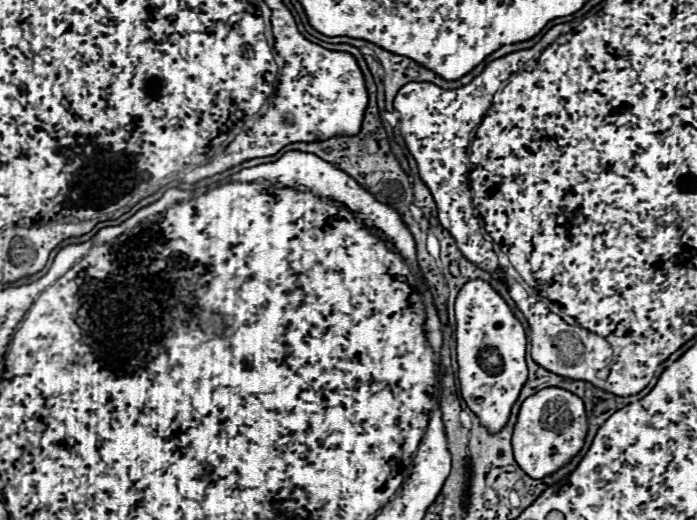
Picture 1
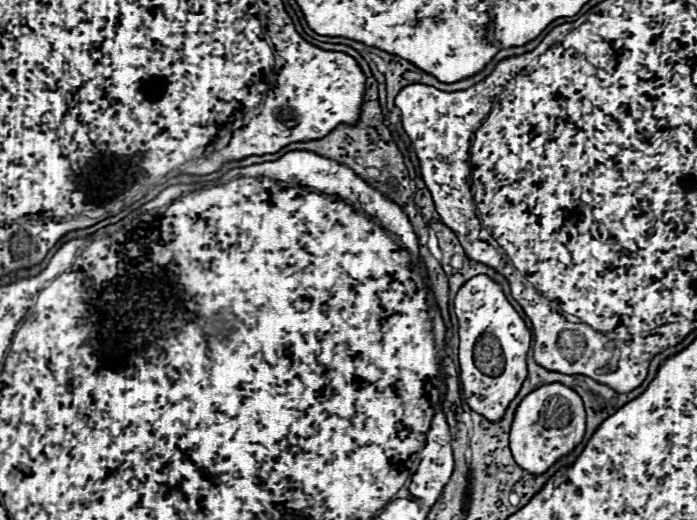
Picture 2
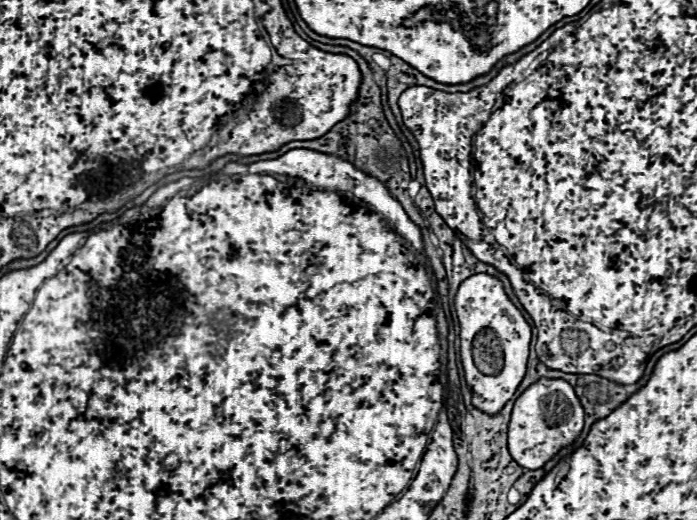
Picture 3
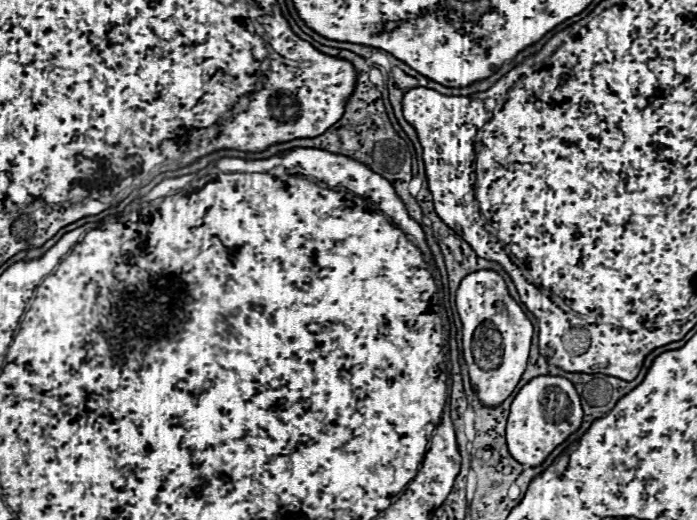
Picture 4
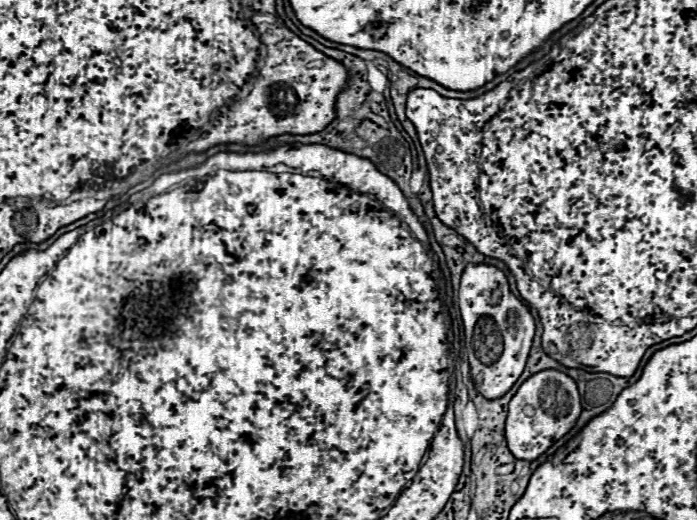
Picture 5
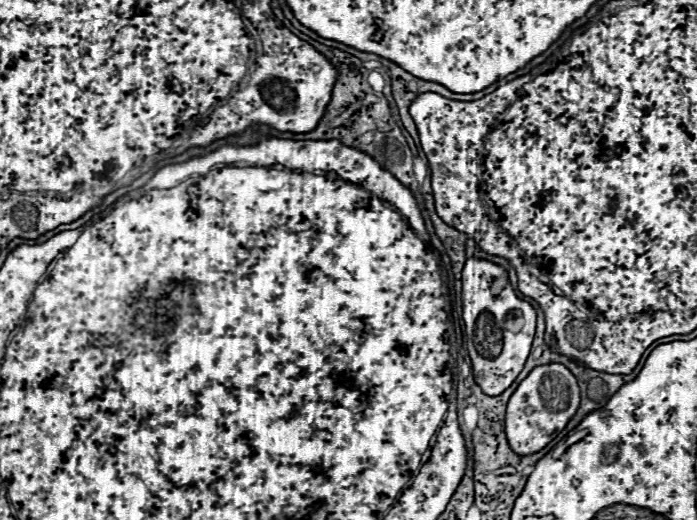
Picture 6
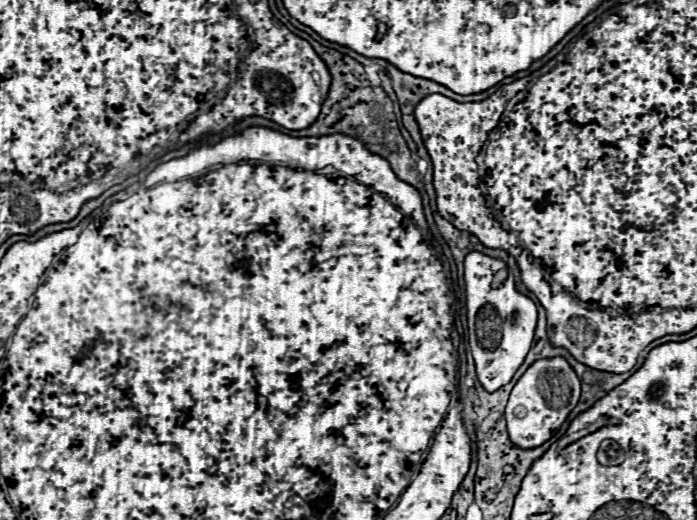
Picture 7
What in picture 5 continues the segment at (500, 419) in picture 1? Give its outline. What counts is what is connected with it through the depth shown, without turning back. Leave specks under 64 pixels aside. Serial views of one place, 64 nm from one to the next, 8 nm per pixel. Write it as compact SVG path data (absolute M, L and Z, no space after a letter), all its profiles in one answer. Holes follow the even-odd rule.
M468 264L464 274L462 274L462 282L460 282L460 294L458 294L458 304L460 304L460 314L466 326L466 348L468 348L468 358L470 358L470 374L474 380L474 386L478 388L478 392L488 398L488 400L496 400L502 398L518 380L518 376L524 370L530 346L532 346L532 338L534 338L534 316L530 314L528 306L524 306L512 292L508 286L508 278L502 270L498 270L496 266L490 264ZM482 318L492 318L492 324L496 324L496 328L504 334L504 352L502 356L486 366L482 364L476 356L474 350L470 348L470 336L472 330L476 330L476 326L480 324Z

